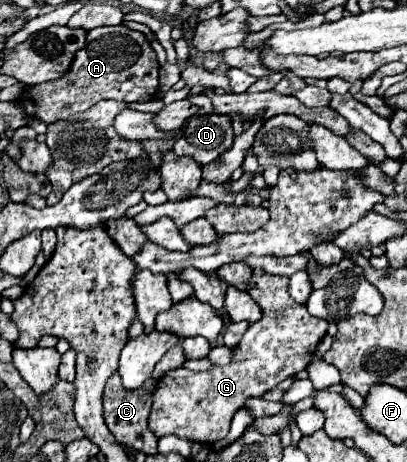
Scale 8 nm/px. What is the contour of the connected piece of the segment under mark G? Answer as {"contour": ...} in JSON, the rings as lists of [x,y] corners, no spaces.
{"contour":[[[252,275],[248,283],[250,297],[262,307],[264,317],[248,327],[238,347],[234,347],[232,363],[214,367],[212,371],[194,373],[184,367],[168,371],[154,393],[154,405],[148,427],[156,437],[174,433],[188,441],[212,445],[228,435],[232,415],[244,405],[248,397],[260,397],[268,389],[304,371],[316,353],[316,345],[326,335],[328,323],[312,317],[304,305],[290,299],[286,277],[280,275]]]}

